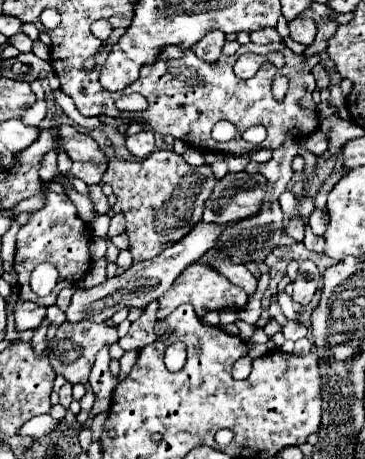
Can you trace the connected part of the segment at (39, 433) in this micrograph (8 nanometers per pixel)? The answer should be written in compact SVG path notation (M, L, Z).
M49 414L35 416L21 427L19 434L38 439L55 430L58 423Z

